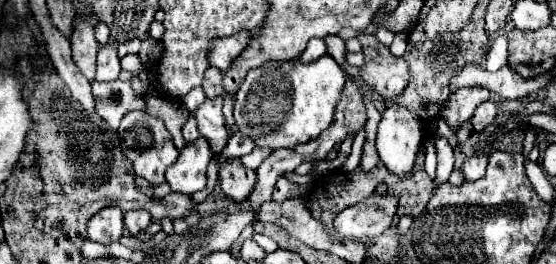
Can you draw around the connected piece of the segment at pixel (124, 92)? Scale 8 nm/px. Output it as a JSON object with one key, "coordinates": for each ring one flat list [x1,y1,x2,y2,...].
{"coordinates":[[110,81,110,83,92,83,92,95,98,103,98,115,102,115,104,121,110,123,112,129,116,129,124,115,130,111,146,111,146,99,132,91,132,85,128,81]]}

